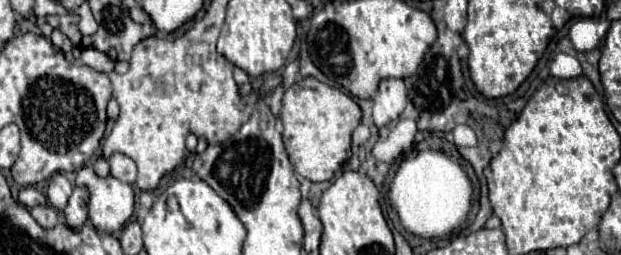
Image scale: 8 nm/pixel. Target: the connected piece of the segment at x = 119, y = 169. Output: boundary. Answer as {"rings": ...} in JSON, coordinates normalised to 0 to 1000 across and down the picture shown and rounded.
{"rings":[[[179,604],[176,643],[179,643],[179,690],[185,690],[195,714],[217,722],[217,706],[221,706],[221,651],[214,643],[211,620],[205,620],[201,604]]]}

